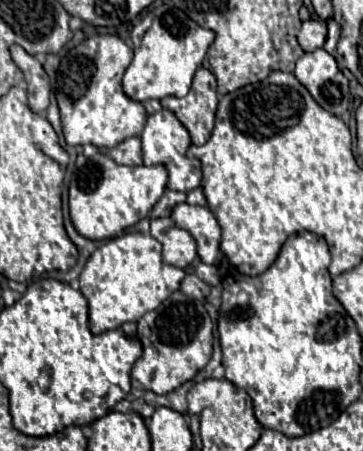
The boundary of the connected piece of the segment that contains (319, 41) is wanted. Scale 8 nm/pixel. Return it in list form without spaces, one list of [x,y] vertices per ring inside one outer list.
[[[304,21],[302,23],[302,29],[298,33],[298,43],[304,51],[314,51],[318,47],[324,47],[324,41],[326,41],[326,23],[324,21]]]

